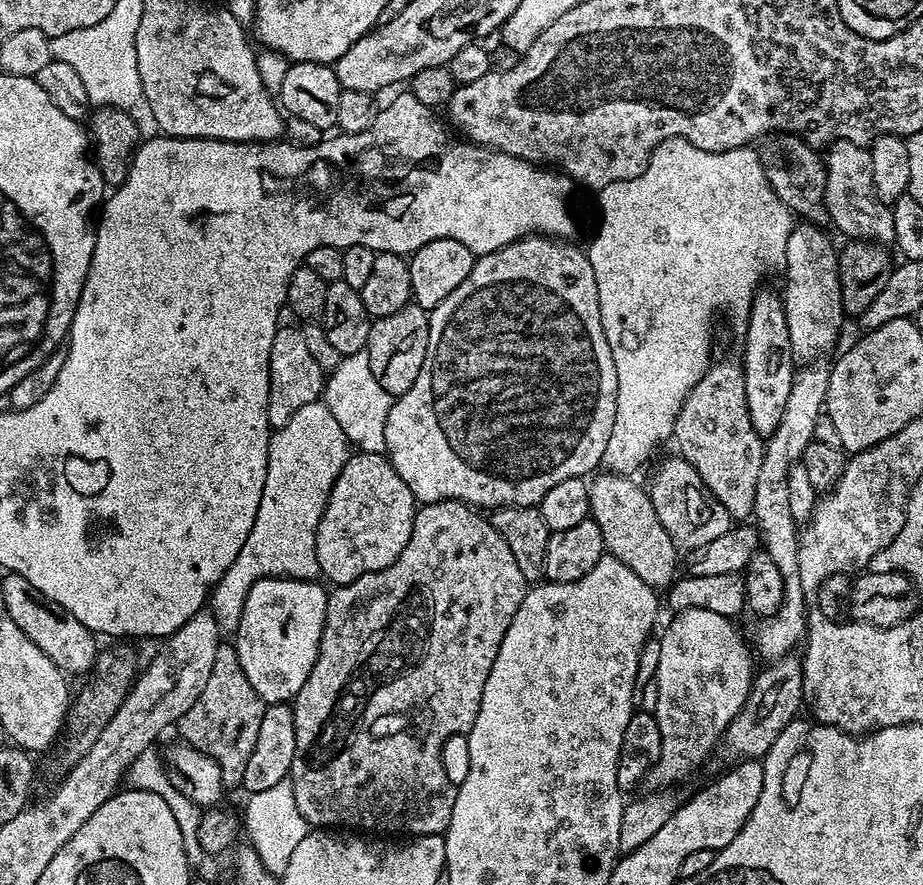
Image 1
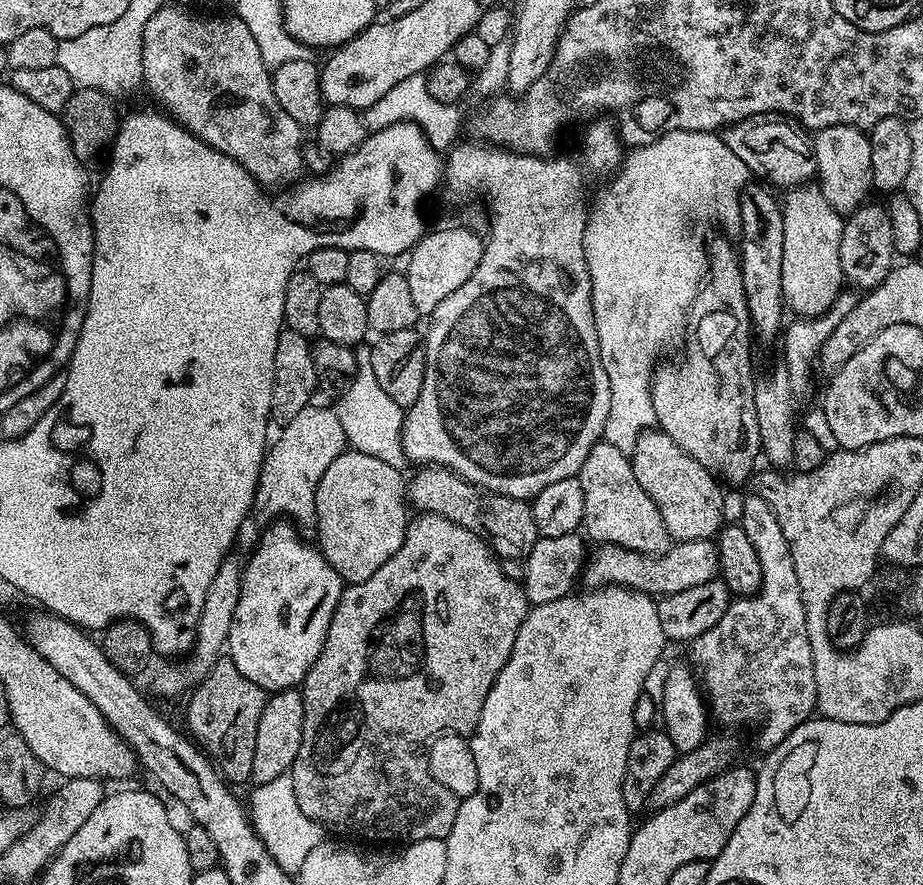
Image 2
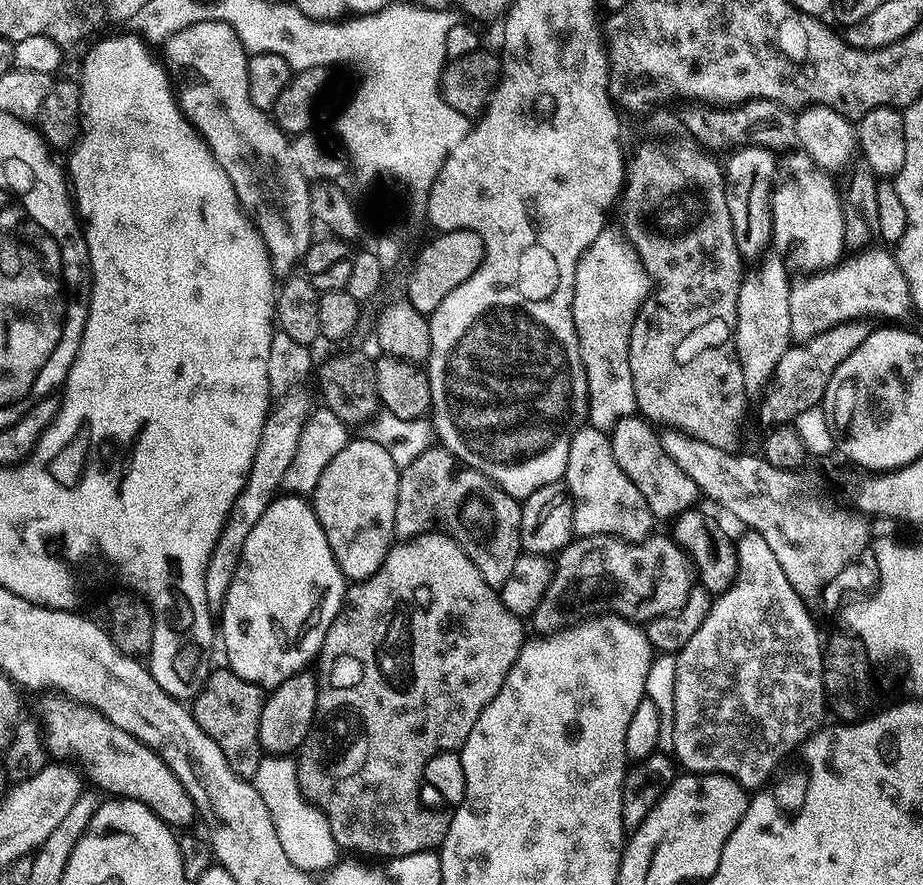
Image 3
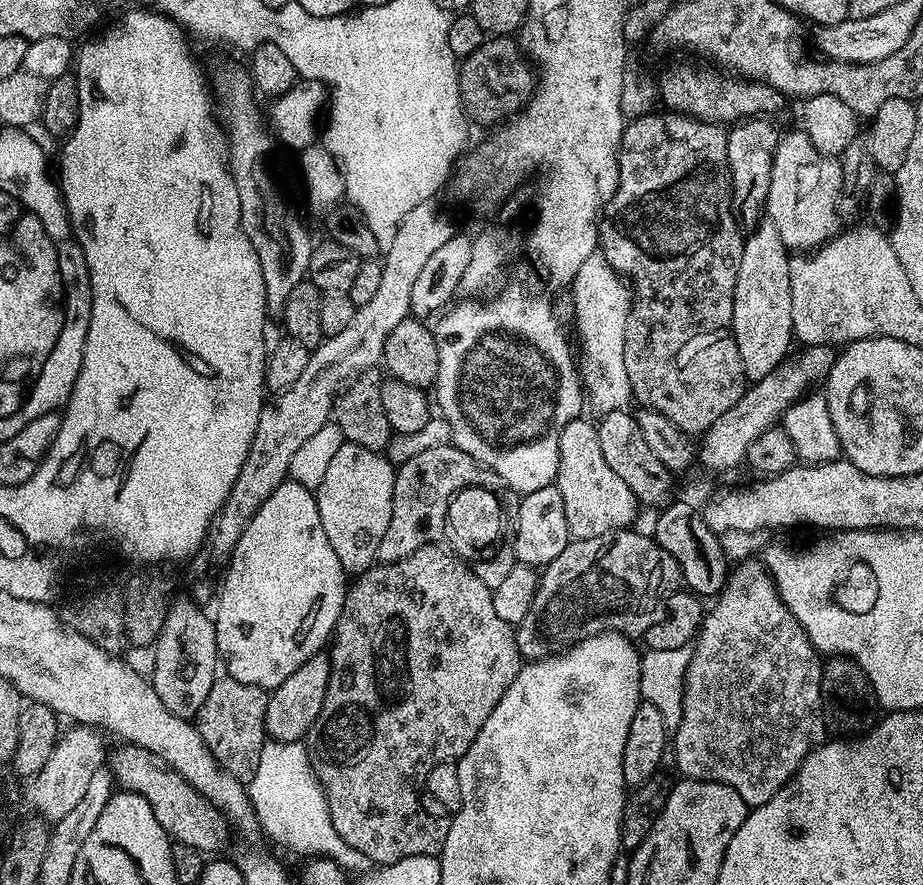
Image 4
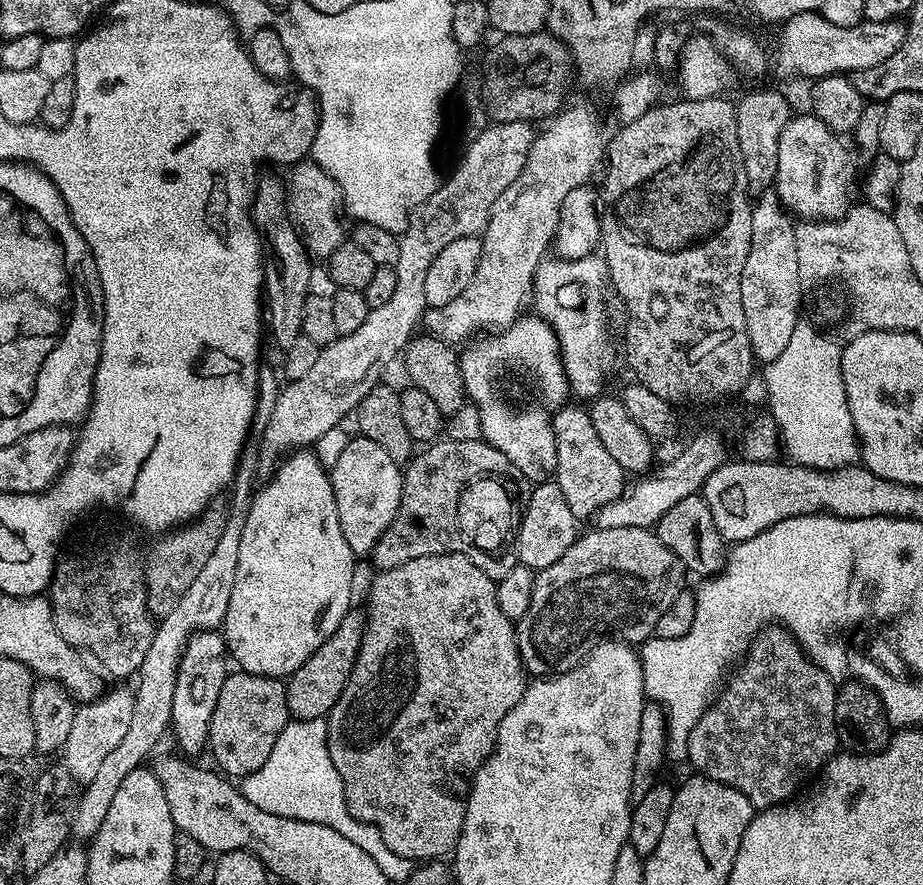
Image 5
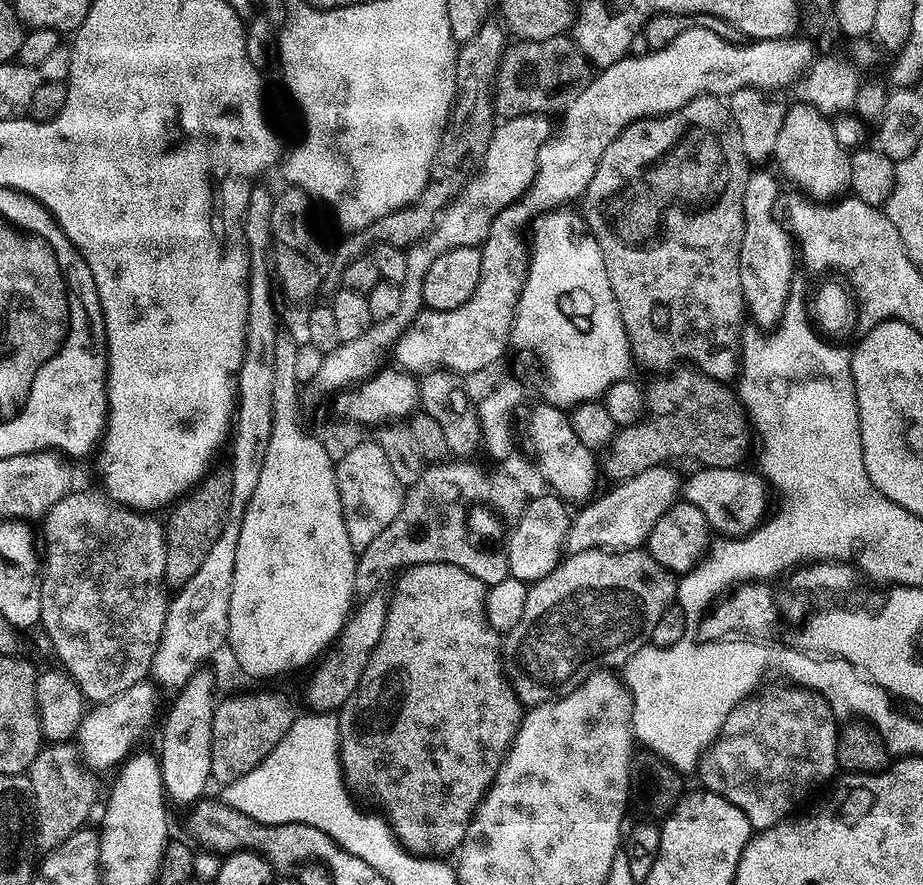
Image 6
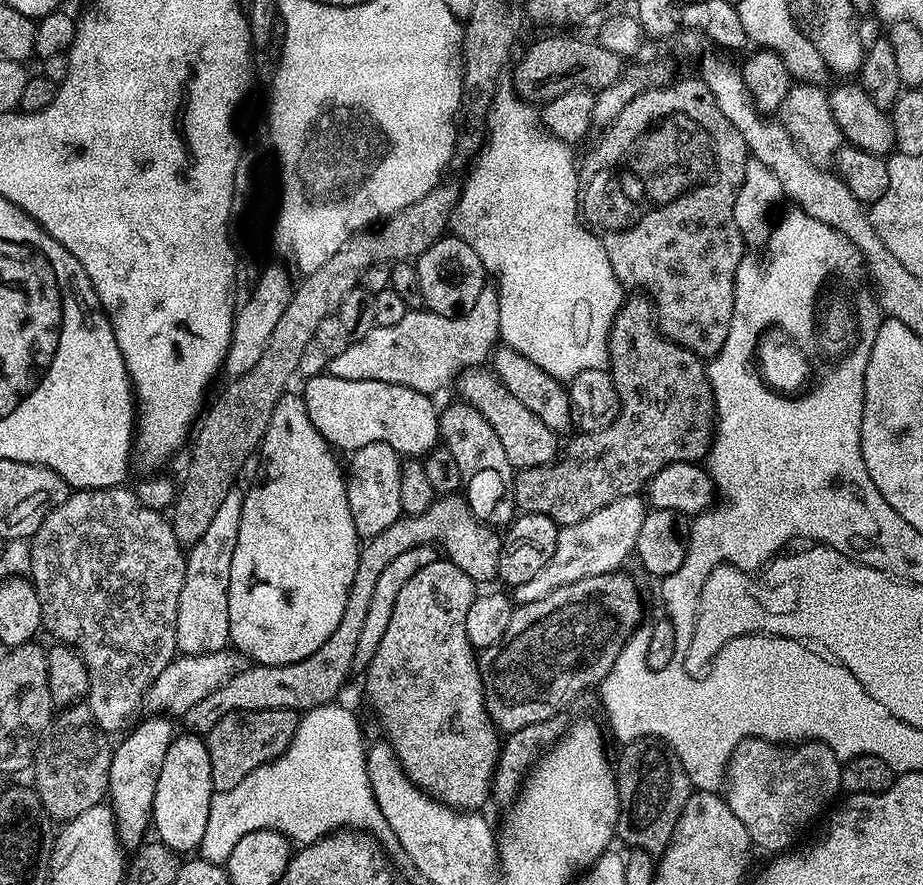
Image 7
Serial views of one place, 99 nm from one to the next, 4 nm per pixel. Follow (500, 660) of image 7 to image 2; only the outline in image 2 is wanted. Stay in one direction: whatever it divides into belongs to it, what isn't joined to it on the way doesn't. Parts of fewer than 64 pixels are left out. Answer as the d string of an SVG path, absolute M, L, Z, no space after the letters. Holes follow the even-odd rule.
M715 539L711 540L681 540L673 543L659 556L644 556L641 552L626 550L613 544L602 544L593 547L587 553L582 580L589 589L607 588L609 584L618 584L622 588L632 588L636 592L645 592L648 596L659 598L678 594L678 590L690 590L690 586L702 586L702 582L710 582L720 576L720 554Z

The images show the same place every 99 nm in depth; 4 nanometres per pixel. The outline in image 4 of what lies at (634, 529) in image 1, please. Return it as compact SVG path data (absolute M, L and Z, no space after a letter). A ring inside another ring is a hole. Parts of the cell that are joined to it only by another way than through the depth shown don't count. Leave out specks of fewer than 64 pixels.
M584 419L571 420L562 430L560 465L554 485L562 494L562 506L566 506L566 526L572 540L598 538L607 532L631 529L638 509L638 501L630 486L610 470L602 455L597 425Z

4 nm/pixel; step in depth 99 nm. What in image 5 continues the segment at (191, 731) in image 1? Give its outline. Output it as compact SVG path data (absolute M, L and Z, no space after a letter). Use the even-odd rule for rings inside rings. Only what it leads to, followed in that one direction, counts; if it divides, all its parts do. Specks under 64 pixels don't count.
M229 671L220 682L218 706L214 706L210 726L206 729L206 744L212 747L215 767L228 778L254 774L262 762L270 758L270 750L274 750L278 734L282 734L289 723L288 690L283 679Z

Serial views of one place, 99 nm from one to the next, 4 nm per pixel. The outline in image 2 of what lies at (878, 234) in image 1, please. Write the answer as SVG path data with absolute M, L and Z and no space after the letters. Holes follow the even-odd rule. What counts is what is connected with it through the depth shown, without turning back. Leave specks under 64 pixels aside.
M845 124L826 126L815 133L812 153L816 156L816 176L820 193L824 195L826 202L830 202L834 211L847 214L869 199L872 167L867 131Z

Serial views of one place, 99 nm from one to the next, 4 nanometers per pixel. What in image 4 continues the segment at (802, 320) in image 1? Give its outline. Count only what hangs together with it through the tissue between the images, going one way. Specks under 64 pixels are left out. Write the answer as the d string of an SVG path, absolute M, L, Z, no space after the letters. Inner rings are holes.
M802 130L779 137L770 170L767 219L778 226L785 248L796 254L808 254L837 235L842 221L836 210L840 200L842 170L839 159L822 154Z

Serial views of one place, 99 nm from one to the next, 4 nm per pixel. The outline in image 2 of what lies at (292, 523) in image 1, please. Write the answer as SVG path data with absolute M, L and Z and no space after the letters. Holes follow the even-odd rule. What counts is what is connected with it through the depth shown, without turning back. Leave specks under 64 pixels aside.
M309 406L287 417L280 437L271 441L260 468L260 485L256 487L255 511L268 518L280 518L285 512L301 529L311 529L316 522L316 491L326 466L346 451L348 440L335 410Z

